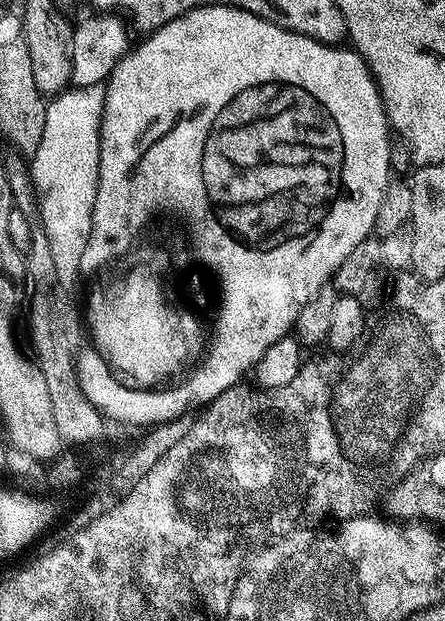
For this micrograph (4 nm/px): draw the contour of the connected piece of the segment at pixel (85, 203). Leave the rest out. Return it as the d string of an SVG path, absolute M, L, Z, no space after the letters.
M104 84L74 86L57 93L47 103L42 142L38 142L38 150L30 157L38 224L46 234L58 278L64 286L77 283L82 250L86 248L92 229L94 198L98 194L100 122L104 104Z

